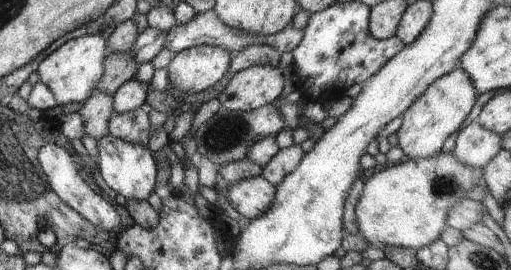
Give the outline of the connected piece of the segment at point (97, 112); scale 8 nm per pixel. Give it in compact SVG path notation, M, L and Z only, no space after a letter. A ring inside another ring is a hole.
M95 91L78 111L84 120L86 141L98 141L101 137L109 134L108 122L114 113L114 95L103 91Z

